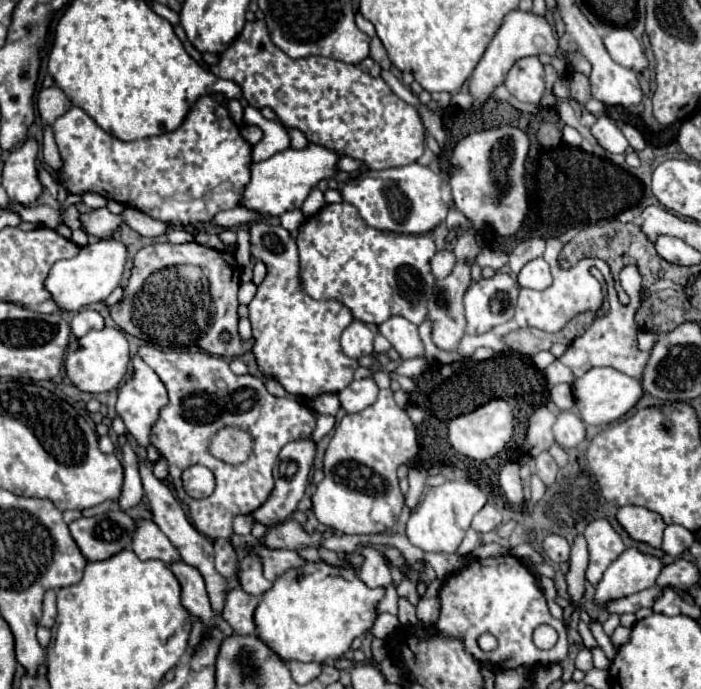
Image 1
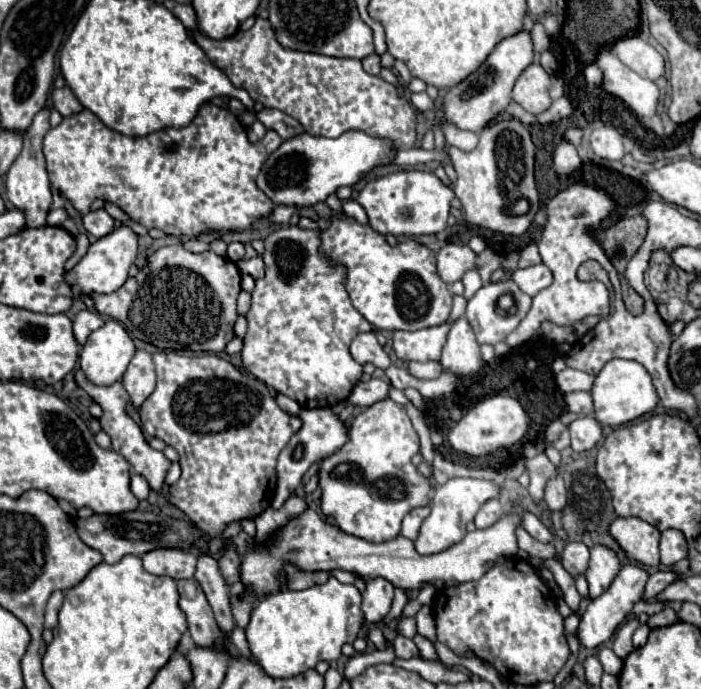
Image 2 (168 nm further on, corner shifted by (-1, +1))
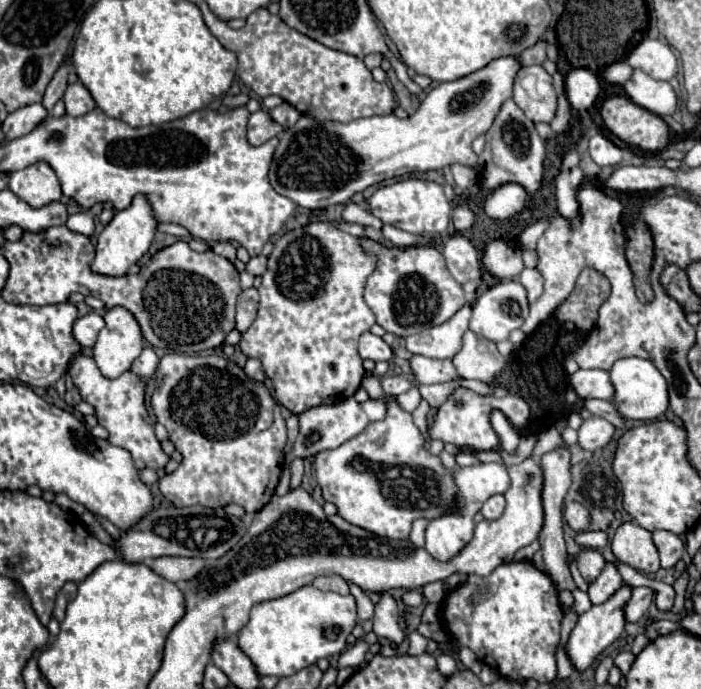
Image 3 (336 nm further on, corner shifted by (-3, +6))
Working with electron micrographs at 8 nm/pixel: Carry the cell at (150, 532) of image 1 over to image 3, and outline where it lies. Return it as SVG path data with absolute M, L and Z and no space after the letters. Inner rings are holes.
M157 557L151 561L151 569L167 581L189 581L203 569L199 557Z

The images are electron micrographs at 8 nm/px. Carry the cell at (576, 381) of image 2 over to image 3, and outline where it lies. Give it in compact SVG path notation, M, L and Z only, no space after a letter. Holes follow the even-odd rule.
M579 369L569 375L569 383L573 385L575 393L585 397L597 397L605 401L613 401L613 385L609 381L609 373L601 369Z

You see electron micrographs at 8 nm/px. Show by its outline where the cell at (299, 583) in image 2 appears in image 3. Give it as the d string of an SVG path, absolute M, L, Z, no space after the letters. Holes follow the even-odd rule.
M321 575L313 581L313 585L321 591L337 591L341 595L349 593L349 587L347 587L347 581L341 577L341 575Z

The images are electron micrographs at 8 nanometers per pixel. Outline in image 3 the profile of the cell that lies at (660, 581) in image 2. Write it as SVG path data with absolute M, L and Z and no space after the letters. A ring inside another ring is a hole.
M635 587L631 599L625 605L625 619L631 623L637 623L647 613L653 595L655 595L655 591L649 587Z

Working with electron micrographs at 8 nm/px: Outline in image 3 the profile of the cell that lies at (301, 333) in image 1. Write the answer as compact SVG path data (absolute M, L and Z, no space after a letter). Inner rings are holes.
M313 221L309 223L307 227L299 227L299 229L291 229L287 233L283 233L277 241L275 241L275 247L273 247L273 253L269 255L269 263L267 263L267 273L263 275L263 283L259 287L259 295L261 295L261 303L259 303L259 311L257 311L257 319L253 321L253 325L243 333L241 337L241 343L239 343L239 349L243 355L251 357L251 359L259 359L261 365L263 365L263 371L265 375L273 381L273 387L275 387L275 397L281 405L285 405L291 413L299 415L303 413L305 409L311 409L311 407L317 407L317 405L331 405L331 403L337 403L337 401L343 401L343 399L349 399L361 385L361 379L365 375L365 369L363 369L363 359L359 357L357 353L357 339L361 333L369 331L371 325L375 323L375 317L371 313L371 309L365 305L363 301L363 285L365 285L365 277L369 277L369 273L373 271L373 265L375 265L375 257L369 257L361 251L359 247L359 237L353 237L345 231L339 231L335 227L331 227L327 221Z

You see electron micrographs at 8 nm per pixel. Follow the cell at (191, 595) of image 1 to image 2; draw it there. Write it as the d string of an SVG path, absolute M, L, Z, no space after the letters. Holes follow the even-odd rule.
M179 580L177 588L181 594L179 606L187 616L193 642L199 648L221 650L221 652L227 652L231 658L239 658L237 650L233 648L231 636L223 634L221 628L217 626L213 610L209 606L203 590L199 588L199 584L195 580Z

